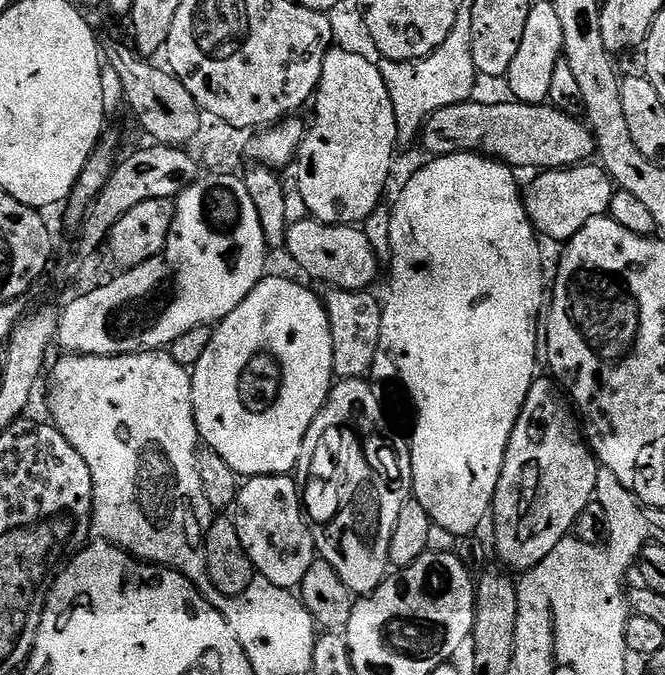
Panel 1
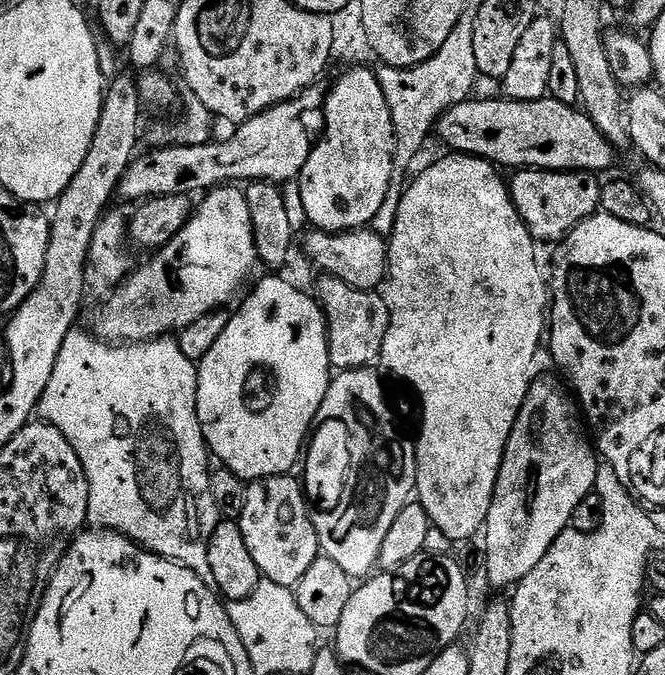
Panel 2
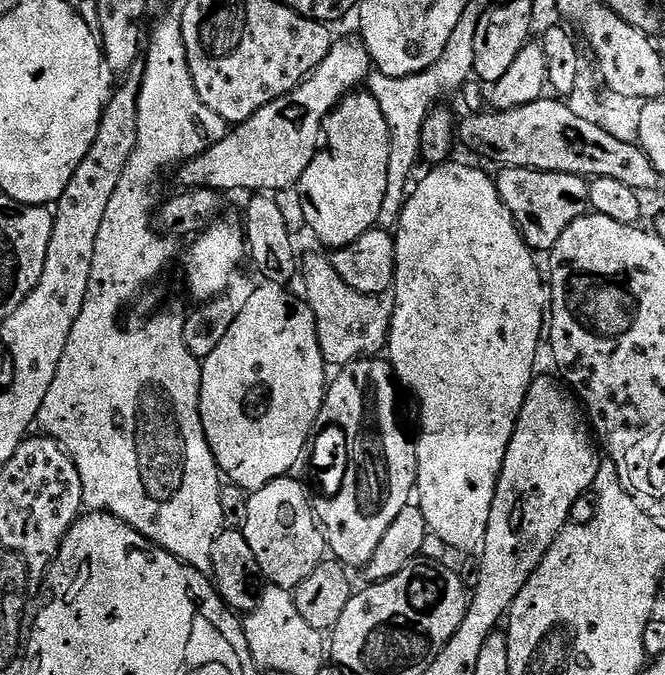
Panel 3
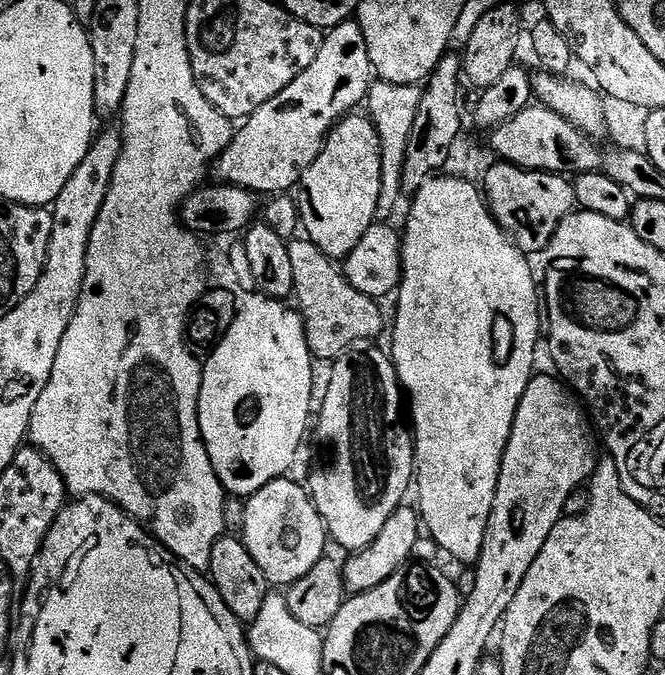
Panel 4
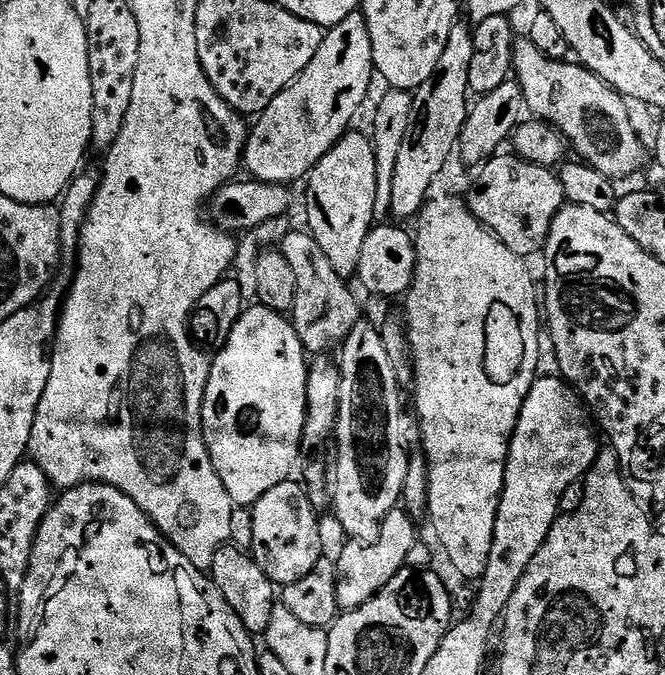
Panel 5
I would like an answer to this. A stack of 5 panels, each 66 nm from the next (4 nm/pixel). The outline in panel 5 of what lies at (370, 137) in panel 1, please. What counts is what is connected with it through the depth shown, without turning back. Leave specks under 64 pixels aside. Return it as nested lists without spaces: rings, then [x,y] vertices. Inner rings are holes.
[[[349,130],[308,173],[307,231],[322,246],[322,254],[330,258],[330,266],[345,278],[352,278],[359,270],[363,243],[371,234],[377,219],[378,170],[376,148],[371,139]]]

